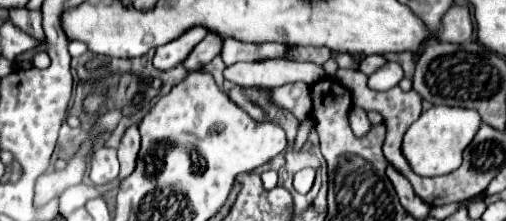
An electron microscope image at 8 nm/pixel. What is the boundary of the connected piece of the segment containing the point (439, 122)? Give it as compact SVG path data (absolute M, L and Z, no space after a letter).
M431 107L407 129L401 151L411 169L421 177L437 177L455 171L461 165L461 153L475 137L481 125L479 113L461 107Z

